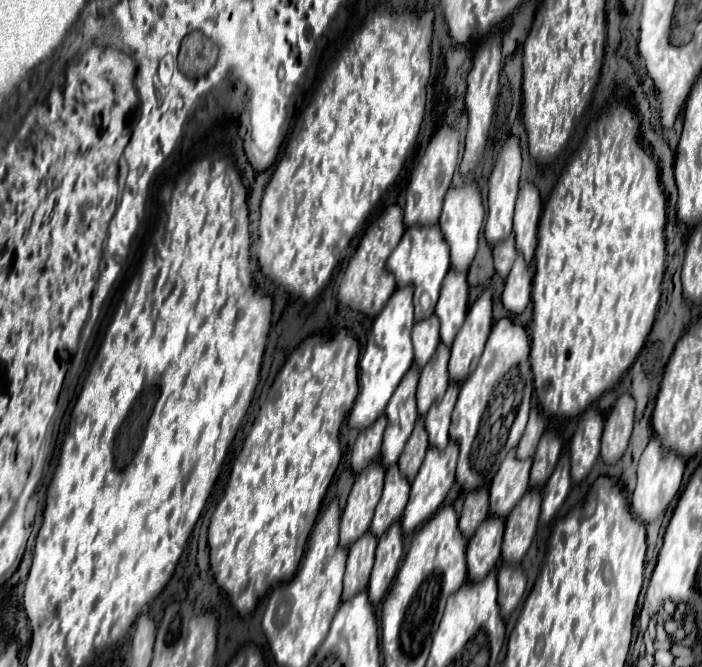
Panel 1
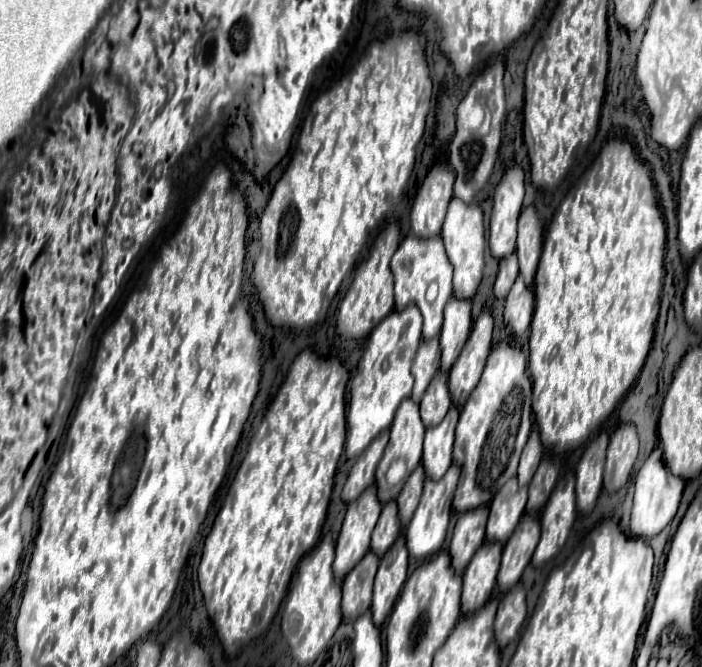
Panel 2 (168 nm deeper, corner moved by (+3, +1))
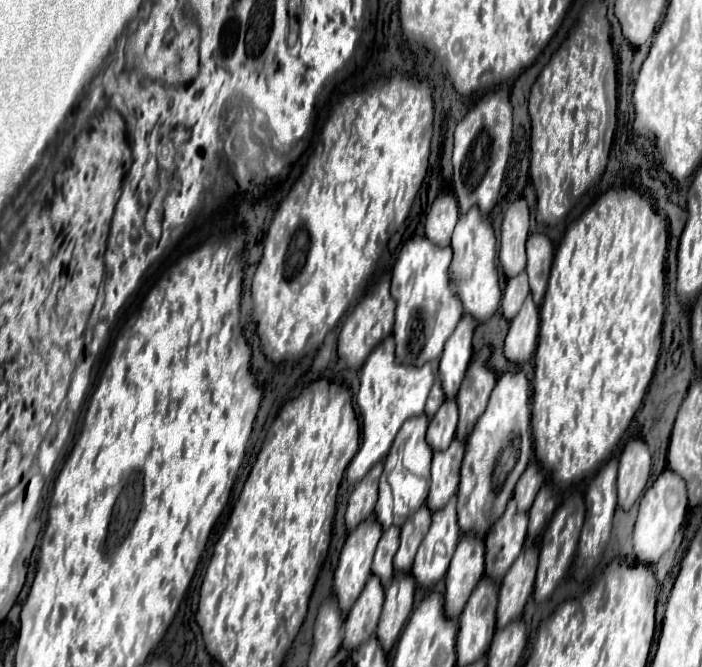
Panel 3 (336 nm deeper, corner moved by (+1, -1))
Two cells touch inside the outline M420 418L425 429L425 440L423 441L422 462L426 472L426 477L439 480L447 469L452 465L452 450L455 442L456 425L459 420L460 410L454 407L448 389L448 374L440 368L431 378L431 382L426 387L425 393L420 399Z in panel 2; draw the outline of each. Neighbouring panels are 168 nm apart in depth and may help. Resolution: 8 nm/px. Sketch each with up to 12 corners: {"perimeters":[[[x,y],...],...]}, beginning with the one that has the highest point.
{"perimeters":[[[439,368],[418,404],[423,426],[438,425],[452,405]],[[451,405],[425,429],[426,477],[439,480],[452,465],[460,410]]]}

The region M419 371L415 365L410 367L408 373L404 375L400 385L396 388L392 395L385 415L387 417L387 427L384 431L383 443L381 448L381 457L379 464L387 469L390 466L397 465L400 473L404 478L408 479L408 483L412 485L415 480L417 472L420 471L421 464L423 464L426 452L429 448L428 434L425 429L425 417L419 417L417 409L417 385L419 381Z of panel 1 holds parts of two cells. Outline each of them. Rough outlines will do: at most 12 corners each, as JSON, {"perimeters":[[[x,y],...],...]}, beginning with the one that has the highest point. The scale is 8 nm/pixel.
{"perimeters":[[[412,365],[387,404],[379,464],[398,464],[418,420]],[[425,417],[416,425],[397,466],[412,485],[429,448]]]}

